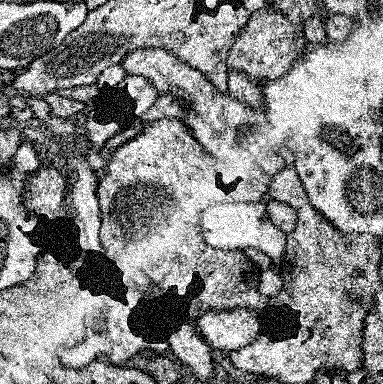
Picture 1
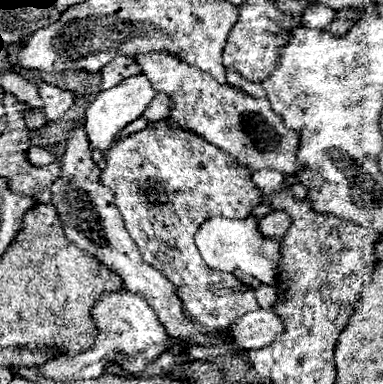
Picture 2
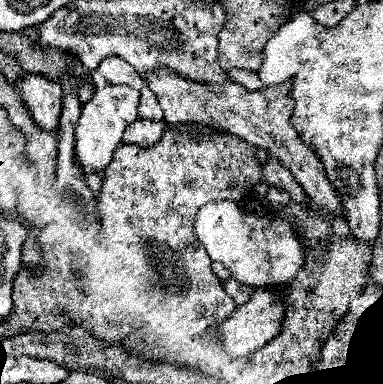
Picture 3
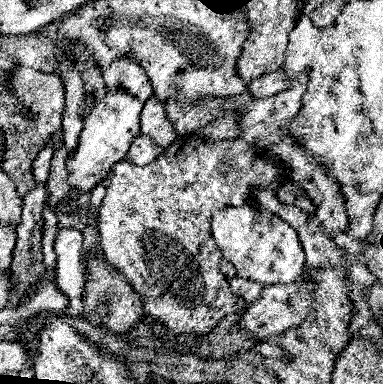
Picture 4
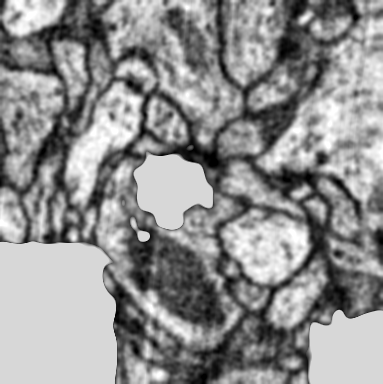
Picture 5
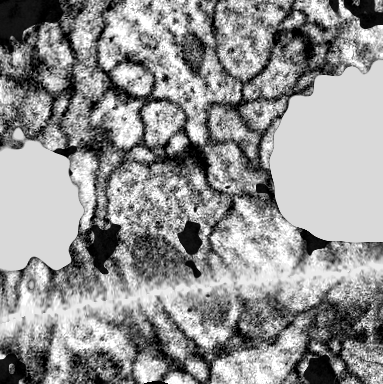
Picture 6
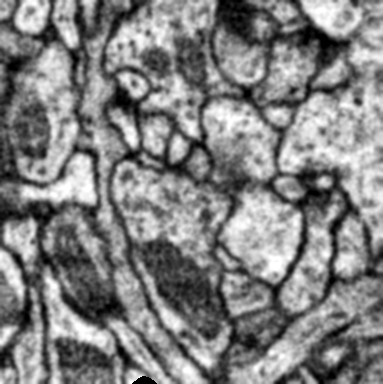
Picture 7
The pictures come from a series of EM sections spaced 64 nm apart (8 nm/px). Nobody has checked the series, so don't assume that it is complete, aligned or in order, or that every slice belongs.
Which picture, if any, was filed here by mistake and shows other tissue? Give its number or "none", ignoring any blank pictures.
none

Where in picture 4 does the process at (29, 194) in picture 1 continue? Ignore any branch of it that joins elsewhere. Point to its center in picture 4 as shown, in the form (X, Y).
(29, 109)

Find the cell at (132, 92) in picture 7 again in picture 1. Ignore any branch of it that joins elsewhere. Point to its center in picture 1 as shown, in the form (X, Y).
(112, 76)

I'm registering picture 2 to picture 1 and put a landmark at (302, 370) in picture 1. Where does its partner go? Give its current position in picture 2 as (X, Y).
(296, 380)

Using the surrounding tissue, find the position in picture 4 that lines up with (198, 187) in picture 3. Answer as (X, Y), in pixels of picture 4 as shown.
(196, 192)

